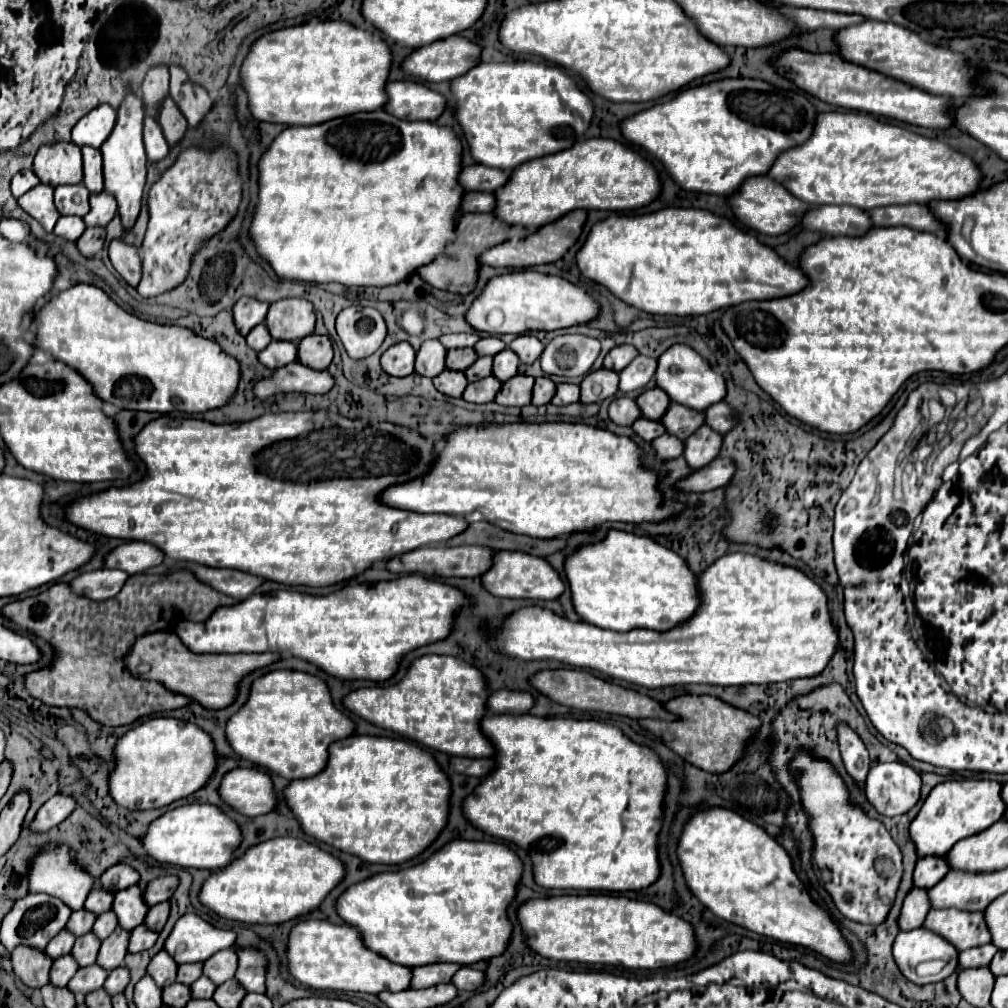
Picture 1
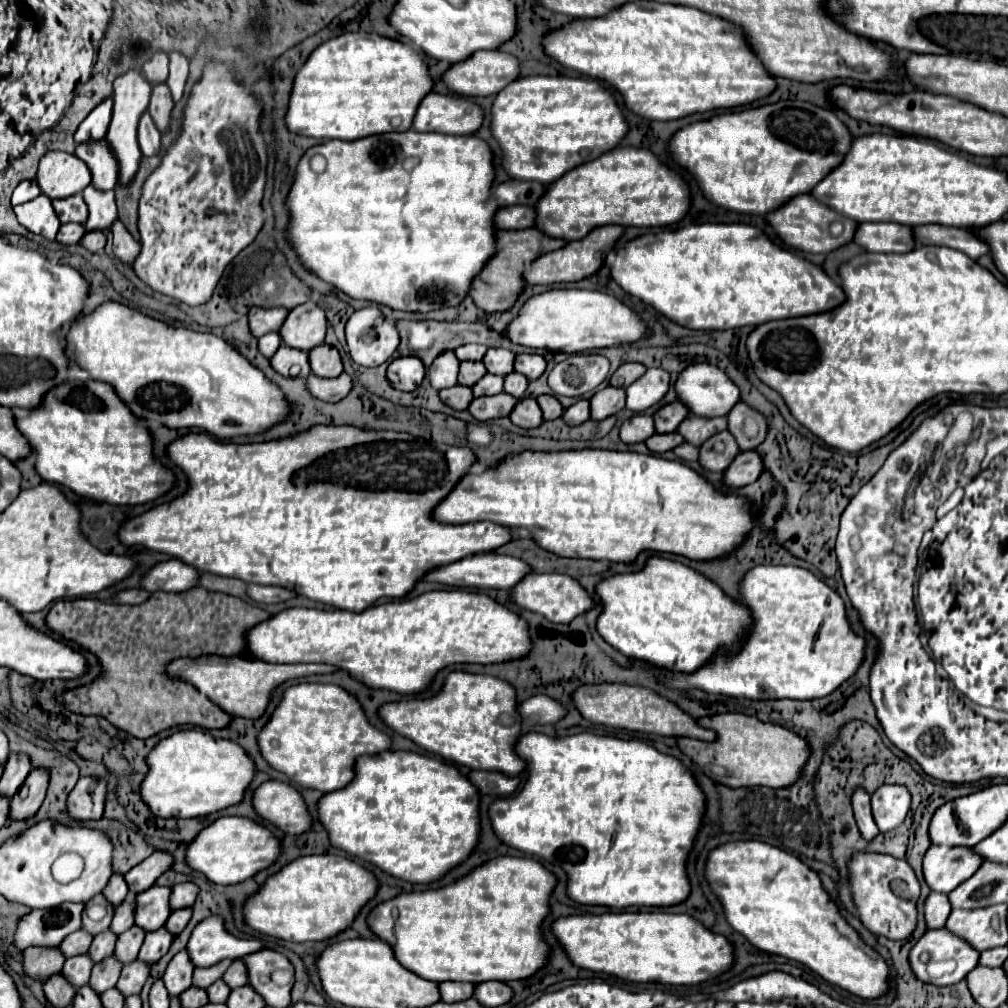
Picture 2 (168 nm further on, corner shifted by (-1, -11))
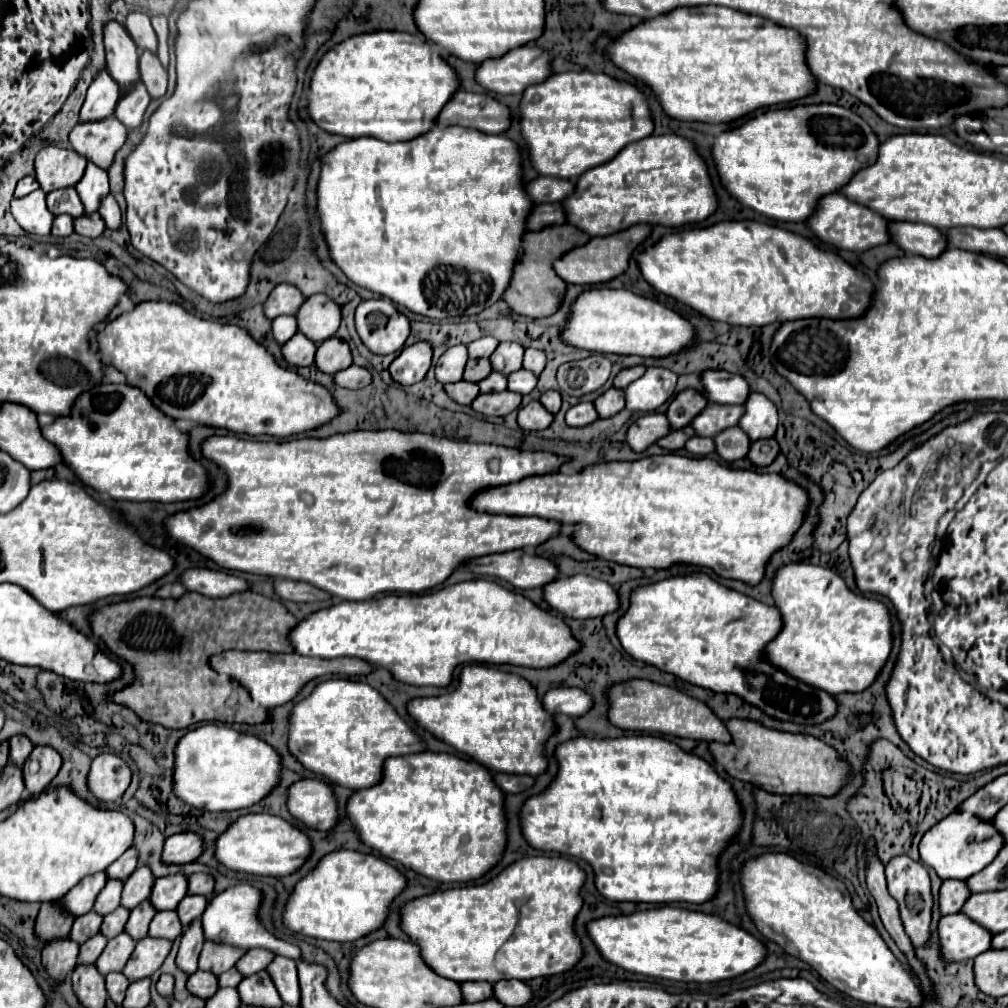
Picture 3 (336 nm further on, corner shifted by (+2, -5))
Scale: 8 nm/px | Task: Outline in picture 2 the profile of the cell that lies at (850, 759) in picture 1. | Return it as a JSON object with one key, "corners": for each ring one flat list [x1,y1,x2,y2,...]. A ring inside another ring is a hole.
{"corners":[[859,788,859,792,855,792,853,796,853,810,855,810,855,820,857,820,857,826,861,830,861,836,871,842,877,834,879,834,879,828,875,826,873,822,873,814,871,814,871,802,869,802,869,794,863,792]]}

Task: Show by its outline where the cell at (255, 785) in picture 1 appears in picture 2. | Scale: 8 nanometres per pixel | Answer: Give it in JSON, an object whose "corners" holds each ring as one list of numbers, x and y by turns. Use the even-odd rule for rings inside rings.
{"corners":[[271,780,257,788,253,798,255,810,277,828,289,834,303,834,313,828,313,816,309,814,305,800,291,784]]}

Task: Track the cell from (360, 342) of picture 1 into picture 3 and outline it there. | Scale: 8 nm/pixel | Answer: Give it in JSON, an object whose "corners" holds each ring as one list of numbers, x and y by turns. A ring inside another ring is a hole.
{"corners":[[376,298,376,300,362,300,356,308,354,314,354,322,356,322,356,332,362,340,362,344,372,352,372,354,390,354,396,352,398,348,402,348,402,344,406,342,408,334,410,334,410,322,406,320,404,314,400,314,394,306,392,300,388,298]]}

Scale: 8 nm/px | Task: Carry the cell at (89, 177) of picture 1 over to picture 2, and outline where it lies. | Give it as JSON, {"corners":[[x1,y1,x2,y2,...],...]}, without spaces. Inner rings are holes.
{"corners":[[105,138,87,140,83,144,77,144,75,156,81,158,89,166,89,170,93,174,91,184,95,184,95,188,99,188,103,192,115,188,115,184,119,180,119,164]]}

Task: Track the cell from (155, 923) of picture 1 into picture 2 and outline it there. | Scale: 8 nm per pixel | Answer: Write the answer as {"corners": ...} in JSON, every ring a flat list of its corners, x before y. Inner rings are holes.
{"corners":[[191,908,173,910,173,912,171,912,171,916,169,916,169,920,167,920,167,924,165,924,165,928,169,928,169,932,171,932,173,936,181,934,181,930,183,930,183,928,187,926,187,922,191,920,191,914,193,914,193,910,191,910]]}

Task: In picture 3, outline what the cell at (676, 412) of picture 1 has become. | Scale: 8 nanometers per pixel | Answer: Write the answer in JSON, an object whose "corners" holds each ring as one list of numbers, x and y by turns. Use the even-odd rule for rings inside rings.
{"corners":[[708,404,704,412,692,420,692,428,696,430,698,436,716,436,720,430,736,426,742,414,744,414,744,406]]}

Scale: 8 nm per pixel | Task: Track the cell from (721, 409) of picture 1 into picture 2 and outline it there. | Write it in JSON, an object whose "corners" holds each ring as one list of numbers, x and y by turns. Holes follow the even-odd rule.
{"corners":[[737,402,727,414,731,434,735,436,741,450,757,448,767,436,767,420,761,412,749,408,745,402]]}

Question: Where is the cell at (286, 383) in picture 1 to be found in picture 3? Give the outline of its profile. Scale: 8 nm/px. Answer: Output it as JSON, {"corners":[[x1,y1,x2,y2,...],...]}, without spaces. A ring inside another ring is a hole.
{"corners":[[348,366,346,370,340,370,334,374,334,382,336,386,342,386,342,388,364,388,368,386,372,380,370,372,366,368,360,368,360,366]]}

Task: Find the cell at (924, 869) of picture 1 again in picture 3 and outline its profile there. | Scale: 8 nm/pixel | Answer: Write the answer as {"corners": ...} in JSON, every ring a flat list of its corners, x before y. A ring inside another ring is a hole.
{"corners":[[952,812,924,834,920,842,920,858,926,866,934,868,938,878,942,880,966,880,972,874,980,872,984,866,988,866,1002,846,1004,840,1000,838,992,822,978,824,978,820,974,818]]}

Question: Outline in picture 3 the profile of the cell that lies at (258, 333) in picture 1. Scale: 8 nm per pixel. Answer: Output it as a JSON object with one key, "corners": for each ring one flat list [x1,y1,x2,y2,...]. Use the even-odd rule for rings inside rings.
{"corners":[[278,316,272,320,272,336,278,344,284,344,296,334,296,318,294,316]]}

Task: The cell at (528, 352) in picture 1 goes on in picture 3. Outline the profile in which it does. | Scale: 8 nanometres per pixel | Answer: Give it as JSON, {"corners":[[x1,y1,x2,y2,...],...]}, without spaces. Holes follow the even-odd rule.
{"corners":[[526,348,526,354,524,354,524,362,522,362,522,368,524,370,530,370,532,374,540,374,546,366,546,356,544,352,536,350,536,348]]}

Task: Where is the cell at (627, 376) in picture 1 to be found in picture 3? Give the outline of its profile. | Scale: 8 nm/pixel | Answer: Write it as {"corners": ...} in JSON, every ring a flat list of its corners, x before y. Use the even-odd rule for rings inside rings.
{"corners":[[650,366,644,376,632,382,626,392,626,408,632,412,654,412,660,408,676,388,676,374,666,368]]}

